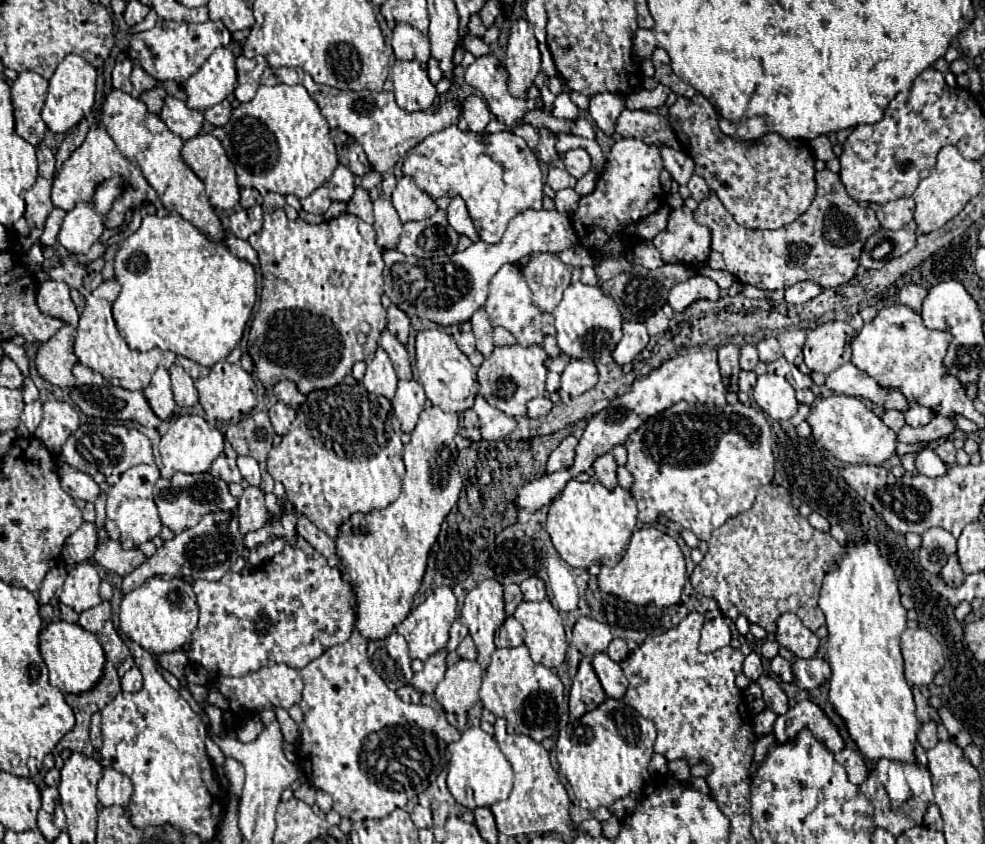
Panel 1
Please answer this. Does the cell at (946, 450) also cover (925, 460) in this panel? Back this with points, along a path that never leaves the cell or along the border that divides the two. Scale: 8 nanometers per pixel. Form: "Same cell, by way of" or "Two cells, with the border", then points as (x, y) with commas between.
Two cells, with the border (934, 450), (938, 454), (938, 457), (940, 457), (940, 459), (944, 461), (944, 463), (948, 463), (948, 465), (951, 466)

